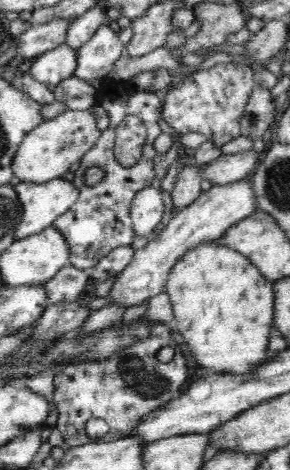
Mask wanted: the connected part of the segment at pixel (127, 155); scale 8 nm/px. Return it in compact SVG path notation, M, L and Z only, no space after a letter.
M128 115L115 131L115 158L121 166L134 166L144 156L147 130L141 117Z

